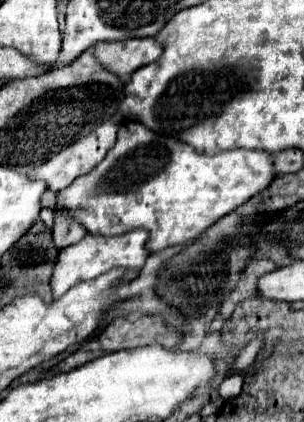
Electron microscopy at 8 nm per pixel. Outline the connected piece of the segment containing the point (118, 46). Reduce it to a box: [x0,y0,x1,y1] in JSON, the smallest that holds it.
[94,39,162,81]

